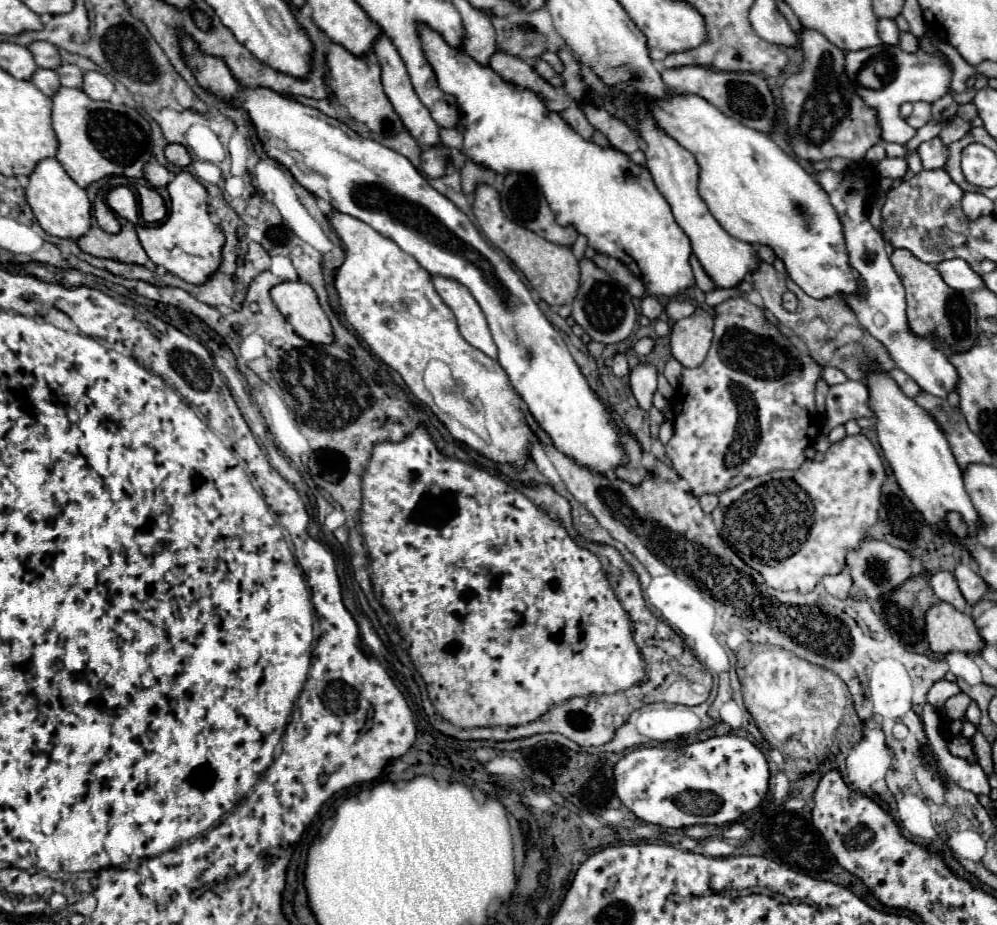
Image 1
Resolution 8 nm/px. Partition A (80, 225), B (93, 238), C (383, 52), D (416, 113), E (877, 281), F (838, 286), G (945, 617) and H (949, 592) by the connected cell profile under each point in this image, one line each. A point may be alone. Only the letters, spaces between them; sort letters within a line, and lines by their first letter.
A
B
C D
E
F
G
H

